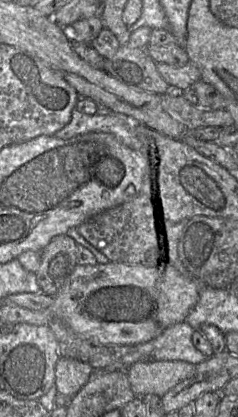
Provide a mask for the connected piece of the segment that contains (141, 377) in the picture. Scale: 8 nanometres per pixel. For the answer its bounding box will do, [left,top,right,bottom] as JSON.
[128,361,196,397]

